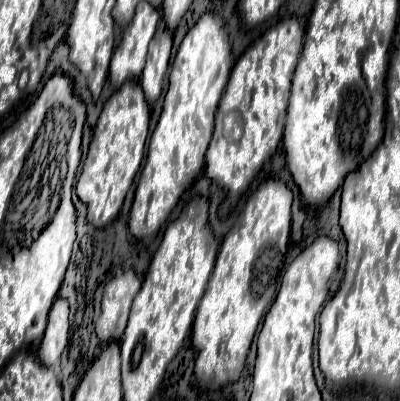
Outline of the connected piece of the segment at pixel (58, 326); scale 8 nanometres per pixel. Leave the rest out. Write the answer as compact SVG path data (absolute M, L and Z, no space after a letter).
M56 298L48 316L48 326L40 344L40 360L48 368L54 366L60 360L62 350L68 344L68 300L66 298Z

